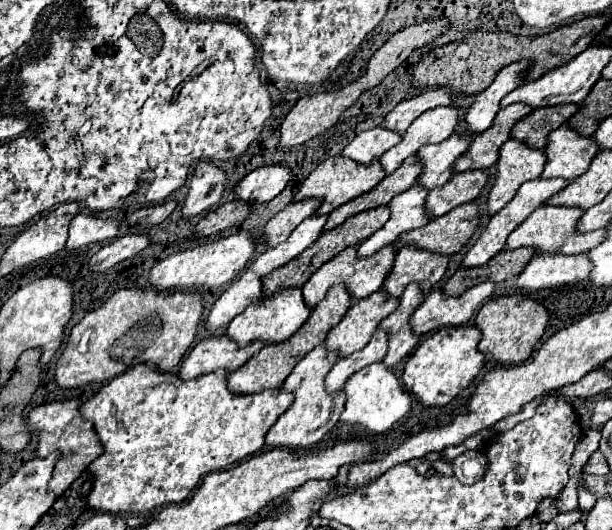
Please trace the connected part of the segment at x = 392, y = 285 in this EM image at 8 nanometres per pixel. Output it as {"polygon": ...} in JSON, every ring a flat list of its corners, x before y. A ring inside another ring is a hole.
{"polygon":[[401,247,395,259,395,267,385,279,383,289,389,291,393,297,401,297,409,283,419,283,427,295,431,287,443,277,447,265,449,257,445,255,423,251,417,247]]}

